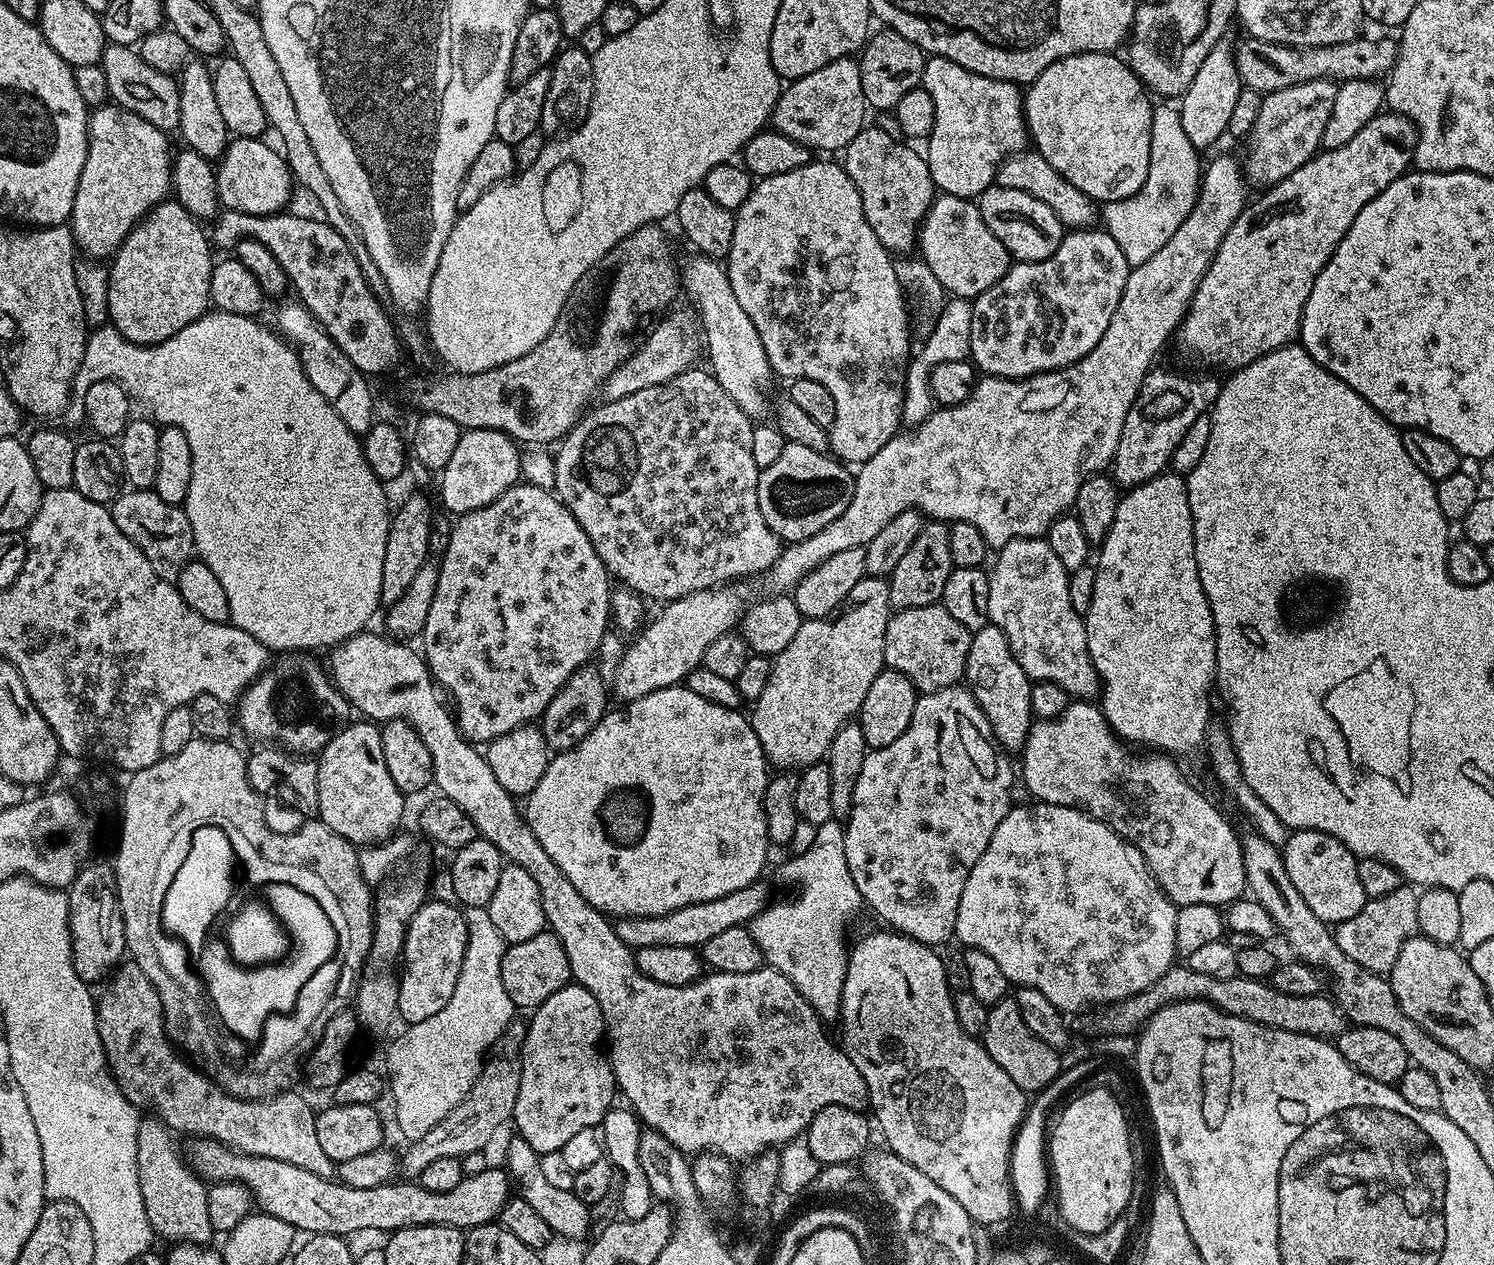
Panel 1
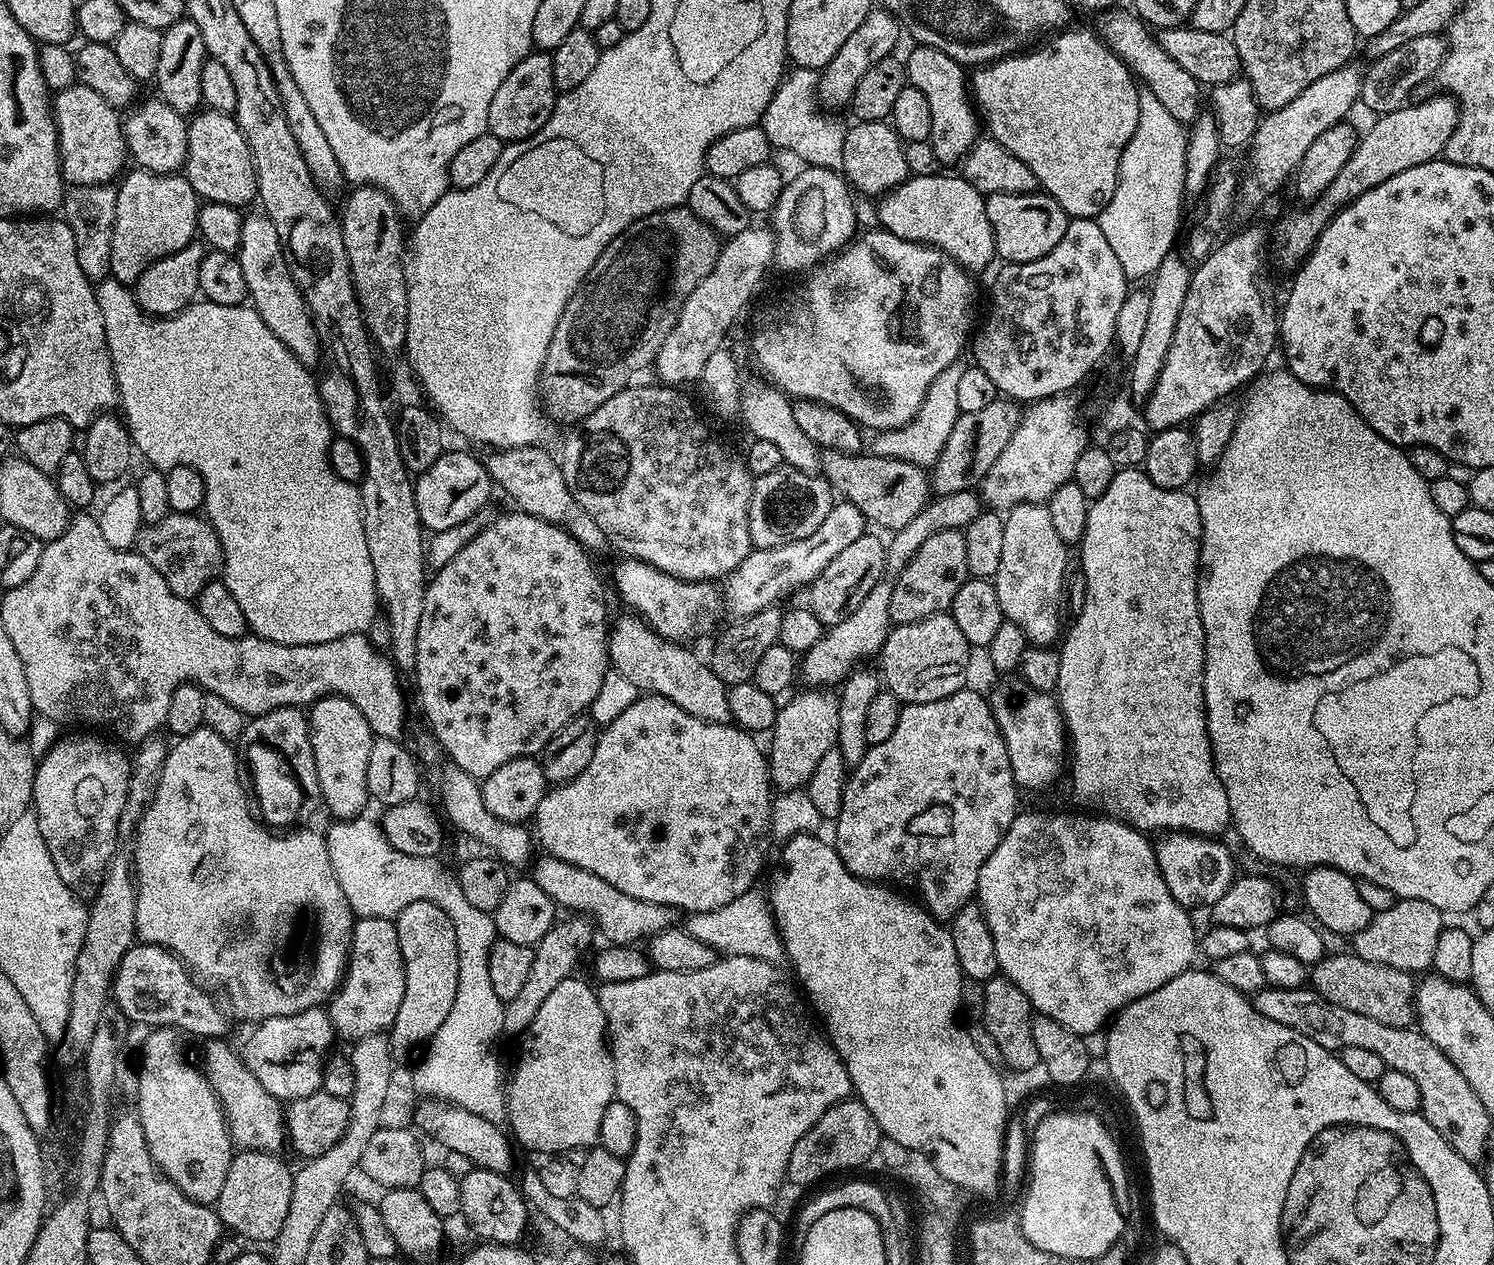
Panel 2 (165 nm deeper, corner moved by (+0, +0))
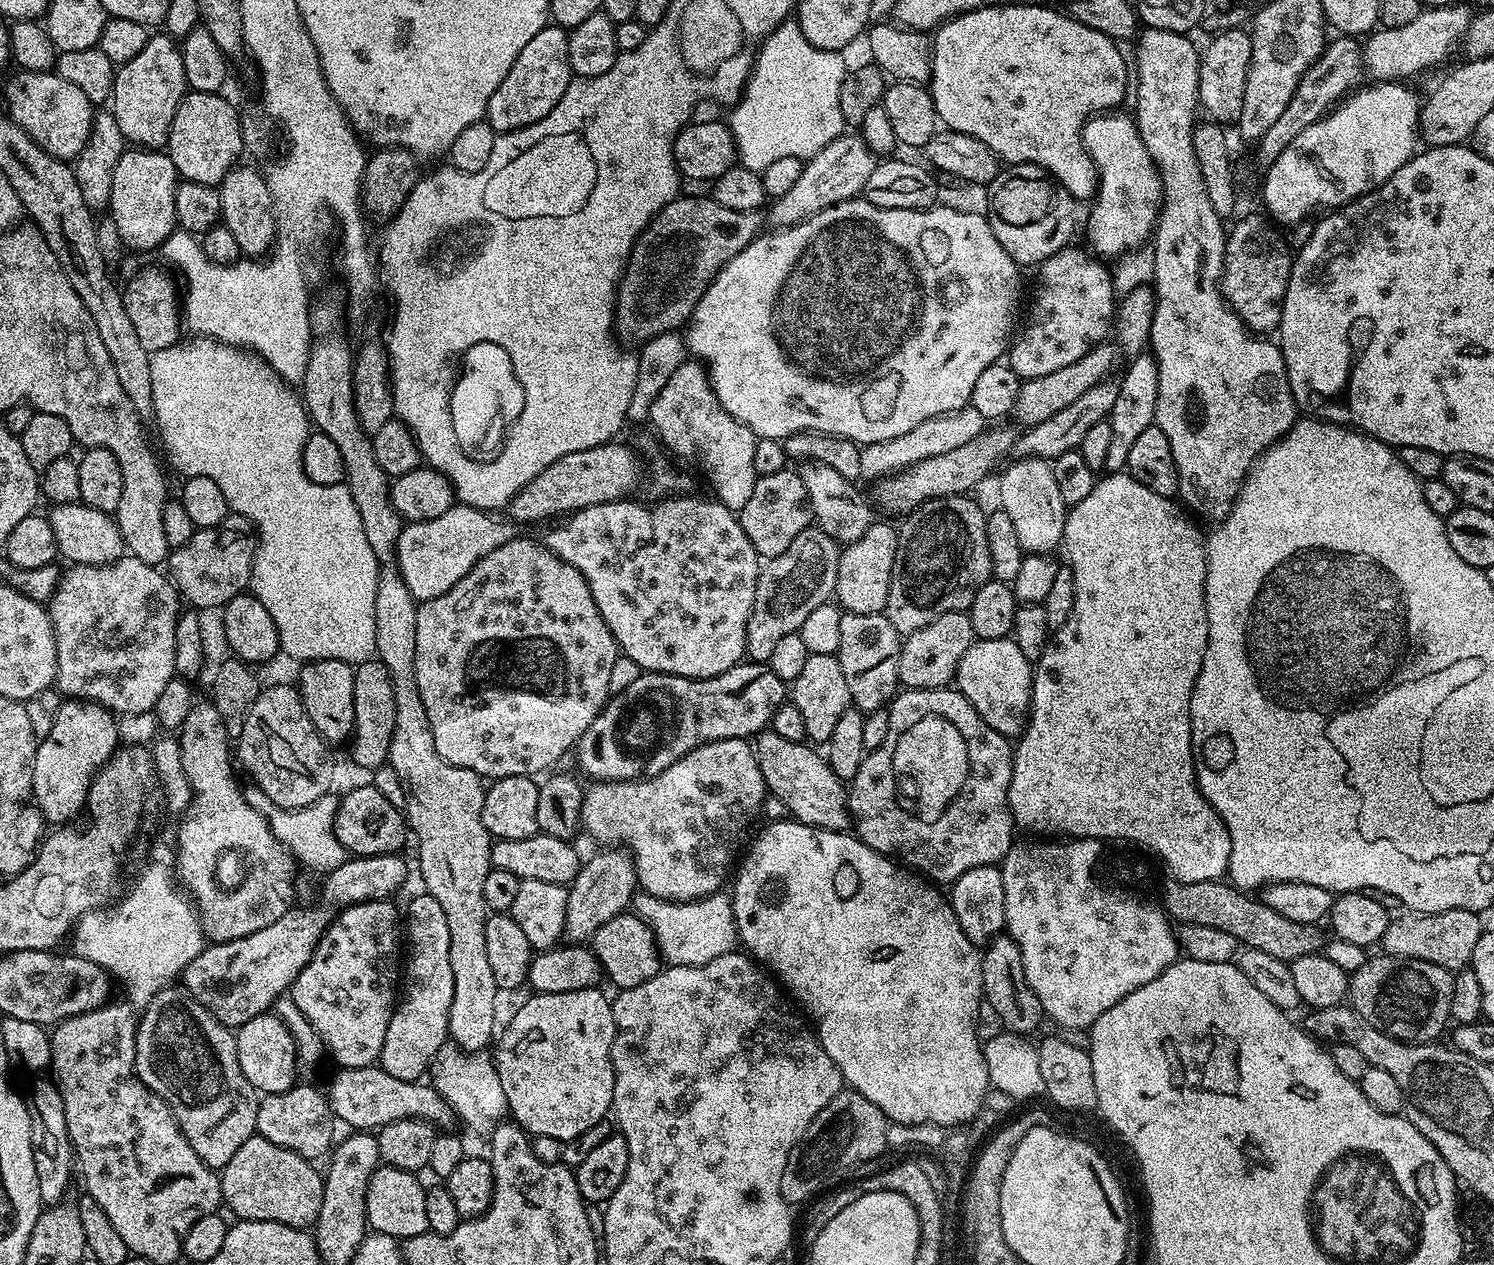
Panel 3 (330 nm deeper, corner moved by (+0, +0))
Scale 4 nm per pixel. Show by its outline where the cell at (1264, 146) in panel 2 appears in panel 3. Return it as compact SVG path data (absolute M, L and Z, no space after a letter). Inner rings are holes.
M1452 4L1449 8L1428 8L1425 7L1414 18L1414 22L1409 22L1407 26L1394 26L1393 28L1377 27L1363 41L1364 49L1364 70L1371 79L1376 82L1404 82L1407 76L1416 76L1426 68L1432 68L1435 64L1440 64L1452 51L1459 49L1464 43L1464 35L1468 29L1468 23L1473 19L1473 13L1468 13L1460 4Z

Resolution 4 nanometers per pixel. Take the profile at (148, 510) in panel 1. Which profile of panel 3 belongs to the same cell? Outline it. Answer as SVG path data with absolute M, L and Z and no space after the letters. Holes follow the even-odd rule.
M230 514L218 526L213 528L197 528L196 533L186 542L186 546L178 546L171 549L166 561L166 572L173 584L176 586L177 593L185 601L188 600L193 609L216 608L223 609L224 605L230 602L230 598L241 595L251 585L252 582L252 563L256 557L256 529L245 516Z

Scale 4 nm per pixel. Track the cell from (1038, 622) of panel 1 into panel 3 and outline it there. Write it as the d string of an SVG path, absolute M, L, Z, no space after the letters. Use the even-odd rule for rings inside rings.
M1016 458L1011 462L1013 464L1008 469L1005 467L999 473L999 507L1010 514L1010 522L1014 522L1018 542L1026 554L1055 553L1055 548L1059 549L1064 539L1066 505L1062 490L1058 490L1058 482L1054 482L1051 463L1031 458Z

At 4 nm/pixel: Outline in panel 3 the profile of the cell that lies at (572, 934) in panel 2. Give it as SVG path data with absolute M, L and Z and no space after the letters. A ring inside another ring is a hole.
M612 846L607 850L596 850L592 857L585 859L580 866L580 873L567 885L566 926L564 936L572 942L587 941L610 918L625 911L633 903L638 892L636 865L627 851Z

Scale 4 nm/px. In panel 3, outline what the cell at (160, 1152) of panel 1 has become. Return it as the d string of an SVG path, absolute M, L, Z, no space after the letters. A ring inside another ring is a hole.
M180 986L163 988L143 1005L144 1016L139 1017L136 1025L136 1077L158 1098L170 1106L186 1142L194 1146L194 1154L208 1168L223 1170L226 1162L250 1137L257 1135L256 1119L261 1093L242 1074L238 1066L236 1037L233 1029L227 1028L206 1006L202 1006Z

